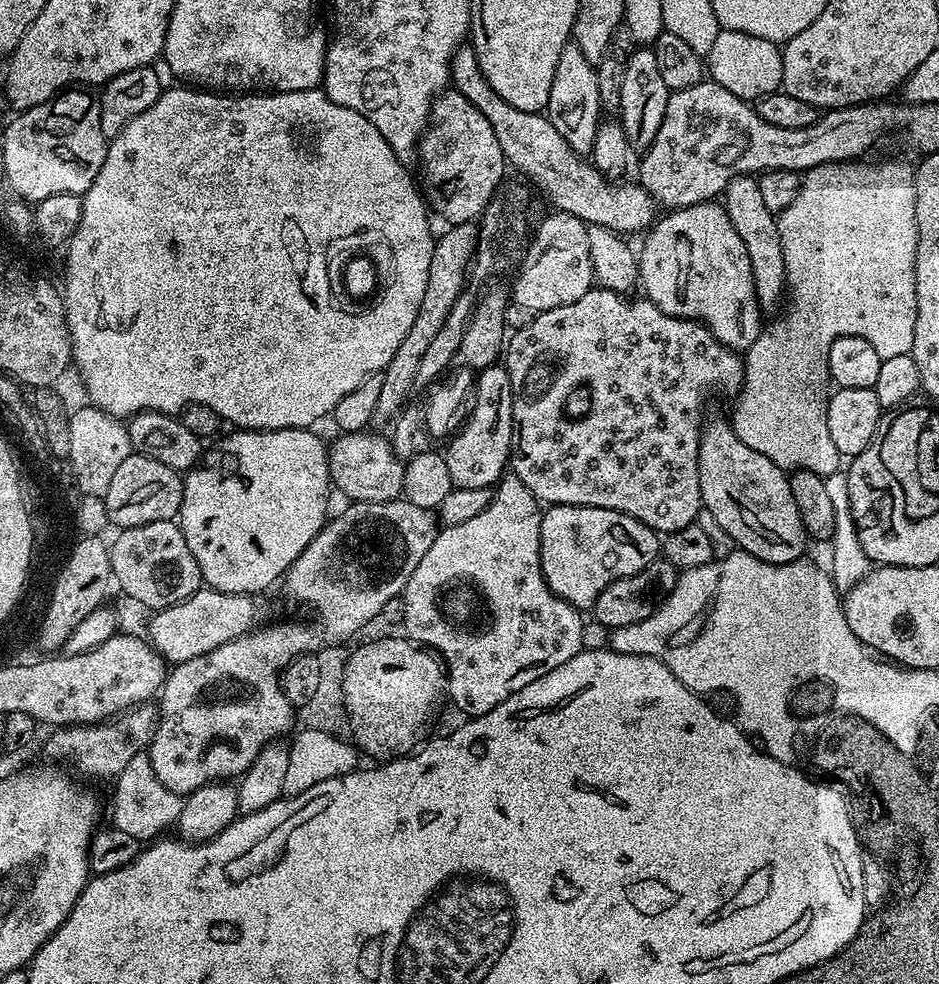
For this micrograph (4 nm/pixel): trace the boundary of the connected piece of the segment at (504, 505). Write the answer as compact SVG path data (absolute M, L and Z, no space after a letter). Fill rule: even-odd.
M508 474L499 481L490 506L480 514L474 514L458 526L441 527L430 550L422 554L422 562L414 566L410 582L406 582L402 593L404 600L404 628L407 639L429 649L442 657L446 669L446 696L456 703L465 717L485 716L494 706L506 702L510 694L518 694L522 686L538 682L550 670L558 670L562 662L570 662L574 654L583 649L583 628L586 623L581 609L575 608L561 596L555 596L542 574L540 561L540 518L542 505L539 500L522 486L517 476ZM455 580L473 580L478 591L484 595L484 604L488 607L488 625L477 632L467 632L464 628L455 628L444 617L440 609L440 591Z

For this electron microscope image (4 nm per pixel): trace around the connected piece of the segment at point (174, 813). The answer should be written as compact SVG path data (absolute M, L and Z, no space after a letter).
M133 753L122 774L116 778L115 784L113 827L133 835L142 842L150 842L159 837L163 833L161 831L168 826L170 828L181 814L183 797L162 784L154 774L147 753Z

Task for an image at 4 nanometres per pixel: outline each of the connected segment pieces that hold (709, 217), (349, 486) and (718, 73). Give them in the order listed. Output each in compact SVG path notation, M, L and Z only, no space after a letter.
M705 202L665 211L644 238L644 245L638 248L639 287L644 288L648 301L674 318L697 320L712 331L717 342L737 354L756 341L762 309L750 270L750 254L746 254L746 242L738 238L723 203Z
M373 430L346 432L337 435L336 441L328 444L329 481L347 499L352 502L373 500L390 502L404 495L405 461L392 449L391 439L387 435L379 436Z
M723 29L716 33L714 46L710 46L706 57L707 75L718 86L726 86L730 94L755 102L782 88L781 45L766 38L754 38L754 34L742 34L738 30Z

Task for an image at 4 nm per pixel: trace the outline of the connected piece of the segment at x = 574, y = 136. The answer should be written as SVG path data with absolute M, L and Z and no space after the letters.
M570 42L558 58L558 70L554 70L554 86L550 86L550 98L546 109L548 121L566 138L566 146L579 154L591 153L594 134L602 123L600 99L598 98L598 78L596 65L586 62L582 50L575 42Z

